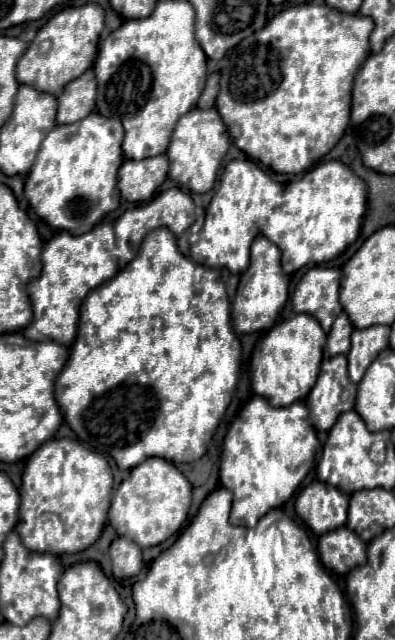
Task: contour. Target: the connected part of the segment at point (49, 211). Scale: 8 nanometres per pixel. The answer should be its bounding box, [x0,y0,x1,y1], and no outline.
[25,113,123,235]

